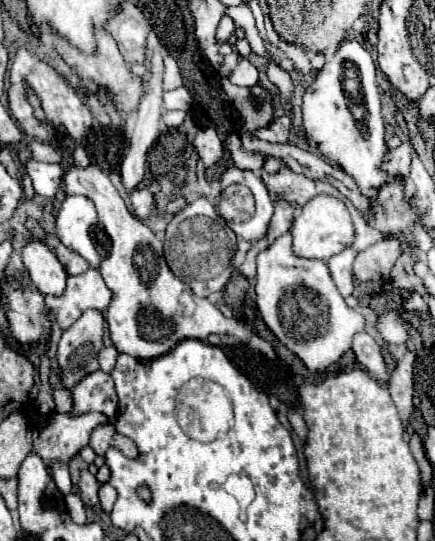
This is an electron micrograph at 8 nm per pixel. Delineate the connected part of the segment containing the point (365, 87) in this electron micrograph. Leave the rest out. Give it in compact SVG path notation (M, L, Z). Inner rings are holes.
M344 41L338 45L338 49L332 55L328 55L322 71L318 73L318 77L312 81L312 85L304 93L302 113L304 113L304 131L318 145L318 151L326 157L328 163L340 165L344 173L348 173L360 185L366 197L374 197L380 185L388 183L388 175L380 169L382 157L386 155L388 147L384 141L384 121L380 117L380 93L376 85L376 65L370 53L358 41ZM346 61L358 67L360 91L364 97L362 105L366 109L362 125L358 125L358 121L352 117L348 99L342 89Z

